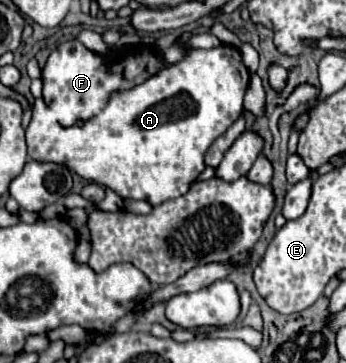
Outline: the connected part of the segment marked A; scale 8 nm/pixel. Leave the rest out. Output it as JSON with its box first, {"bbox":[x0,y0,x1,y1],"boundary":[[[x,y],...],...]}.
{"bbox":[26,45,250,205],"boundary":[[[220,45],[216,49],[194,49],[188,57],[158,71],[144,83],[110,95],[102,113],[86,119],[82,125],[62,127],[50,117],[46,101],[38,97],[32,107],[32,121],[26,129],[28,155],[38,163],[64,165],[82,179],[112,189],[122,199],[142,199],[150,205],[160,205],[184,195],[196,183],[198,175],[206,169],[204,155],[208,147],[240,117],[248,83],[250,71],[242,63],[240,53],[228,45]]]}

